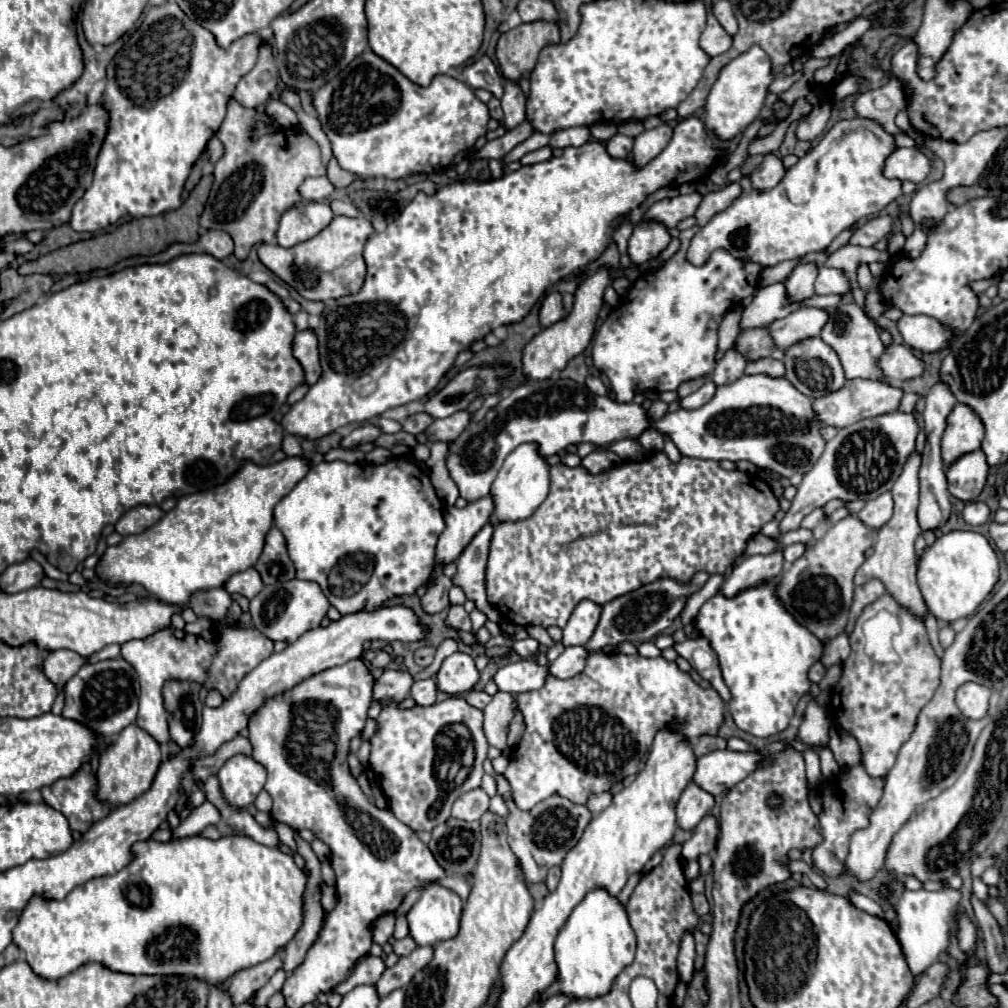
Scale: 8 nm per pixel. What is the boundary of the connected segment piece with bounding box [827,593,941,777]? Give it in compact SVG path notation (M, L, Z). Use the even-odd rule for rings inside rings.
M887 593L869 607L865 607L861 617L857 619L855 631L849 635L849 641L851 641L851 655L843 663L841 679L831 689L831 701L827 713L829 719L835 723L835 727L845 729L849 735L857 739L865 771L871 777L885 777L891 771L901 745L913 733L921 707L925 707L925 703L929 703L929 699L937 691L941 659L935 655L929 643L923 619L913 615L909 609L901 607ZM881 609L895 611L895 615L901 621L901 635L897 641L897 653L899 653L897 665L879 665L865 653L865 637L861 625Z

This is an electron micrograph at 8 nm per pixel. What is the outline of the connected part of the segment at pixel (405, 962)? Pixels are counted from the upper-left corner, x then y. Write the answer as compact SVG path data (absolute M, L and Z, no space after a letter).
M417 947L411 955L399 957L399 961L393 967L387 967L381 975L381 979L375 983L377 995L379 999L385 999L391 991L407 987L409 981L413 979L413 975L425 967L433 957L433 949L431 947Z

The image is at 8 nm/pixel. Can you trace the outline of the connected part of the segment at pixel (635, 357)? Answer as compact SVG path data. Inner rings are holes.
M697 225L681 231L681 249L661 269L641 275L595 335L593 365L607 375L617 403L631 403L637 387L661 393L675 391L691 379L711 377L717 365L717 327L723 315L757 291L751 277L759 277L761 265L735 259L727 251L713 253L703 267L691 265L685 253L695 229Z

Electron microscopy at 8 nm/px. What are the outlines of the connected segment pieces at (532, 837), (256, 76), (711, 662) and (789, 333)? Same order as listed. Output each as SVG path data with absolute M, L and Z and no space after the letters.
M495 775L495 779L497 779L499 795L503 795L507 799L507 805L509 805L509 815L505 819L507 831L509 831L509 845L519 859L519 865L525 873L525 879L529 883L545 881L547 871L555 865L561 865L567 851L577 845L585 827L593 819L593 813L585 805L571 803L569 799L559 797L559 795L553 795L553 797L537 803L537 807L533 807L531 811L519 811L511 801L511 791L509 791L507 781L501 775Z
M261 45L257 65L237 83L233 99L247 109L259 109L269 103L277 89L277 67L273 53L267 45Z
M697 637L697 639L685 639L683 643L675 643L673 645L677 655L687 659L691 663L691 667L705 679L711 683L711 687L719 693L719 697L729 703L731 695L729 695L729 689L725 687L723 683L723 677L721 677L721 669L719 669L719 663L717 663L717 655L715 651L709 647L709 641L703 639L703 637Z
M799 307L785 319L777 319L769 325L769 335L775 347L787 349L793 343L801 343L811 337L819 337L823 325L827 323L827 313L815 307Z

